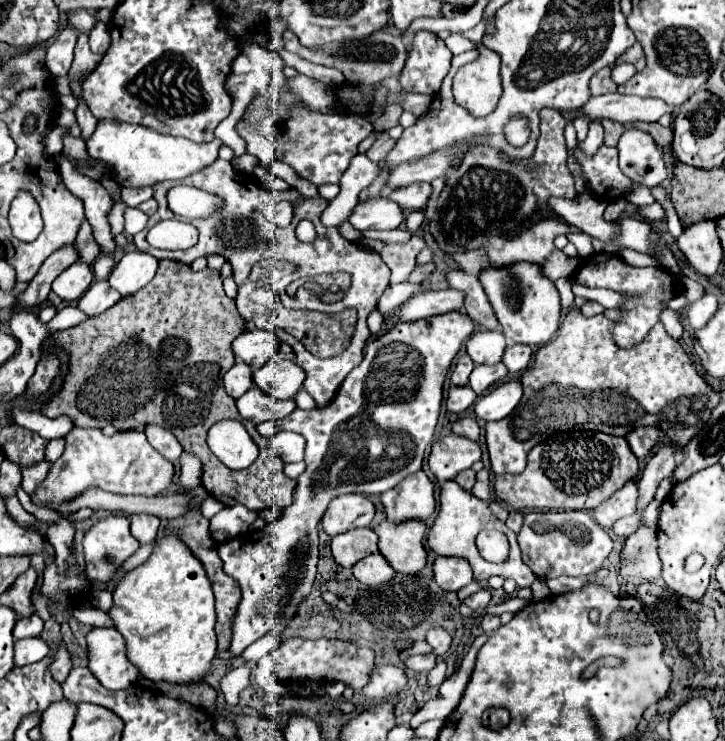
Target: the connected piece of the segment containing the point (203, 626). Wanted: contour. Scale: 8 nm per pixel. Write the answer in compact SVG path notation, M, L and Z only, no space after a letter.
M164 534L160 542L156 542L154 552L150 554L150 558L134 568L132 572L124 574L114 590L114 606L108 610L110 618L116 624L116 630L124 636L126 640L126 654L128 660L132 664L136 664L136 668L140 668L140 674L152 682L172 682L172 684L196 684L196 682L204 682L206 676L212 672L212 660L216 658L216 634L214 634L214 622L216 622L216 614L214 614L214 594L212 594L212 586L208 582L208 578L204 578L204 568L202 564L192 556L192 552L174 536L174 534Z

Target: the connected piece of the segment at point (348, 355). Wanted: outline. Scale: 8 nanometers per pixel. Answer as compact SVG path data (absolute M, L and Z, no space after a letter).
M362 328L362 336L352 336L350 346L332 358L316 358L306 348L294 348L296 362L306 372L304 388L318 402L318 408L326 406L336 396L342 380L362 362L362 352L370 336L370 328Z

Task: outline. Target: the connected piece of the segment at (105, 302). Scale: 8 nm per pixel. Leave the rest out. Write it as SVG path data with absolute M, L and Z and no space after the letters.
M102 280L102 282L94 282L88 288L88 292L78 300L78 306L90 316L98 316L106 308L114 306L120 298L122 298L120 292L116 292L106 280Z

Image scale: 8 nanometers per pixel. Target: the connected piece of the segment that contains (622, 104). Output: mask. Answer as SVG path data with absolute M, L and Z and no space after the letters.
M616 92L592 96L588 104L578 108L578 114L590 120L608 118L620 124L632 124L632 122L656 122L662 114L676 114L676 108L664 104L658 98L640 98Z

